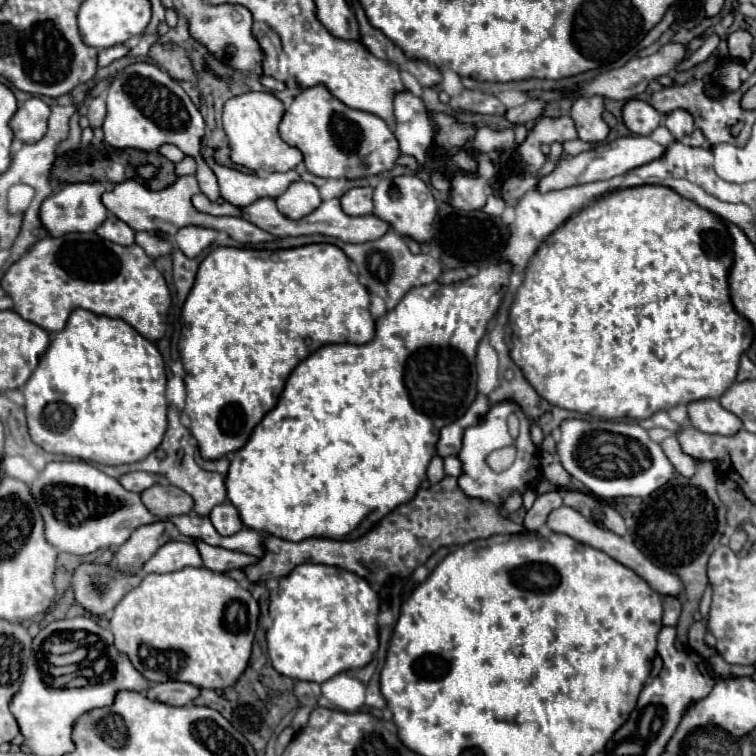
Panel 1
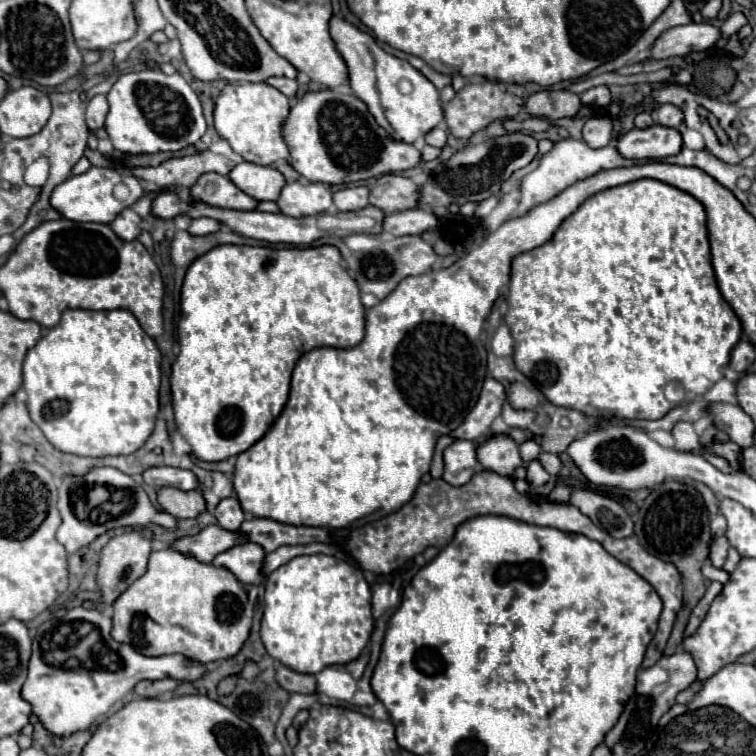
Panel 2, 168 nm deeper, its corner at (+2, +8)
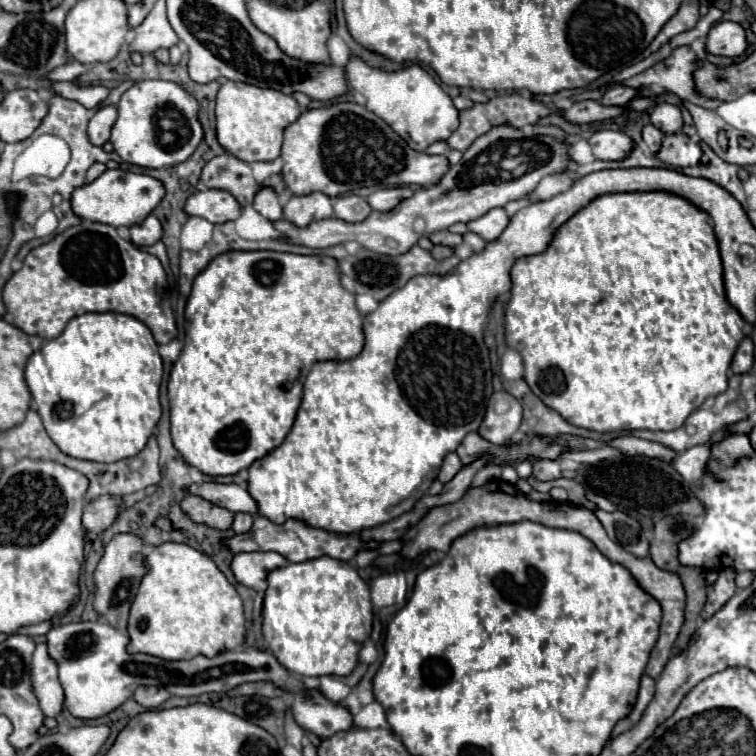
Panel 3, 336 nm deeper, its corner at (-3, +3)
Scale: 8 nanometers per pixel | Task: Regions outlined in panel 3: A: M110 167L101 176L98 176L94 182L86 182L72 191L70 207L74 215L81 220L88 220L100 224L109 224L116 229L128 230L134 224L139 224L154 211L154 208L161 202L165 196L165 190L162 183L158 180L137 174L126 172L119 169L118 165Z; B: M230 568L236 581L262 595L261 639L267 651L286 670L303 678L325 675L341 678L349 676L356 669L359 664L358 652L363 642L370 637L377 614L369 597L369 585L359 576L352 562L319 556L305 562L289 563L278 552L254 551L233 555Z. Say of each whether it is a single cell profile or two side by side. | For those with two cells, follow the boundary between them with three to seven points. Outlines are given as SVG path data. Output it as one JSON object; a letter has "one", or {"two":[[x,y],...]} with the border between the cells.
{"A":"one","B":{"two":[[289,563],[276,567],[267,574],[266,589],[261,594]]}}

